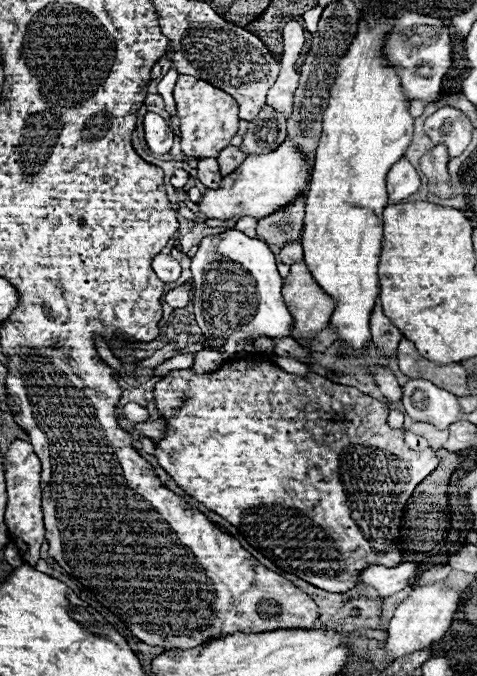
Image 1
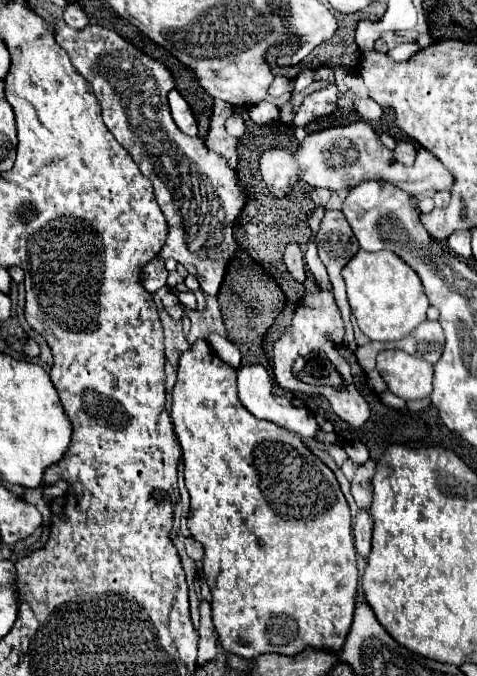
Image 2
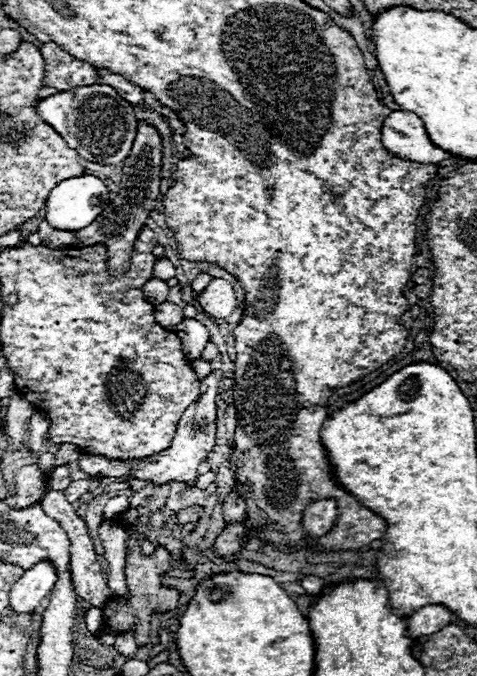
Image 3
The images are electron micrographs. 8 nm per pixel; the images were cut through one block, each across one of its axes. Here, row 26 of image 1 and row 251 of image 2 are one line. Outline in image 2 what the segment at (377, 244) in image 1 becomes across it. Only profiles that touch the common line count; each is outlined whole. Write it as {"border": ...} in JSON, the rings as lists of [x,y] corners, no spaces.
{"border":[[[358,250],[356,256],[344,266],[342,278],[346,282],[348,302],[360,330],[376,342],[396,342],[408,336],[422,320],[426,320],[428,298],[424,294],[418,274],[394,252],[366,252]]]}

